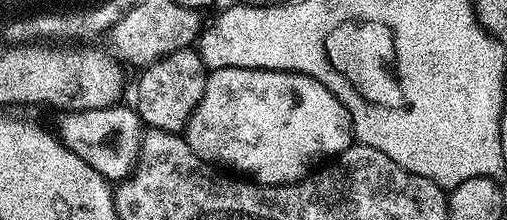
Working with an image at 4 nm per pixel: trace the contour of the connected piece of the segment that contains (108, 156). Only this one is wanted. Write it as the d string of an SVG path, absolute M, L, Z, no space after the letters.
M110 105L108 108L80 109L65 114L60 139L92 171L99 171L111 183L126 180L134 172L142 150L144 126L135 108L125 105Z

